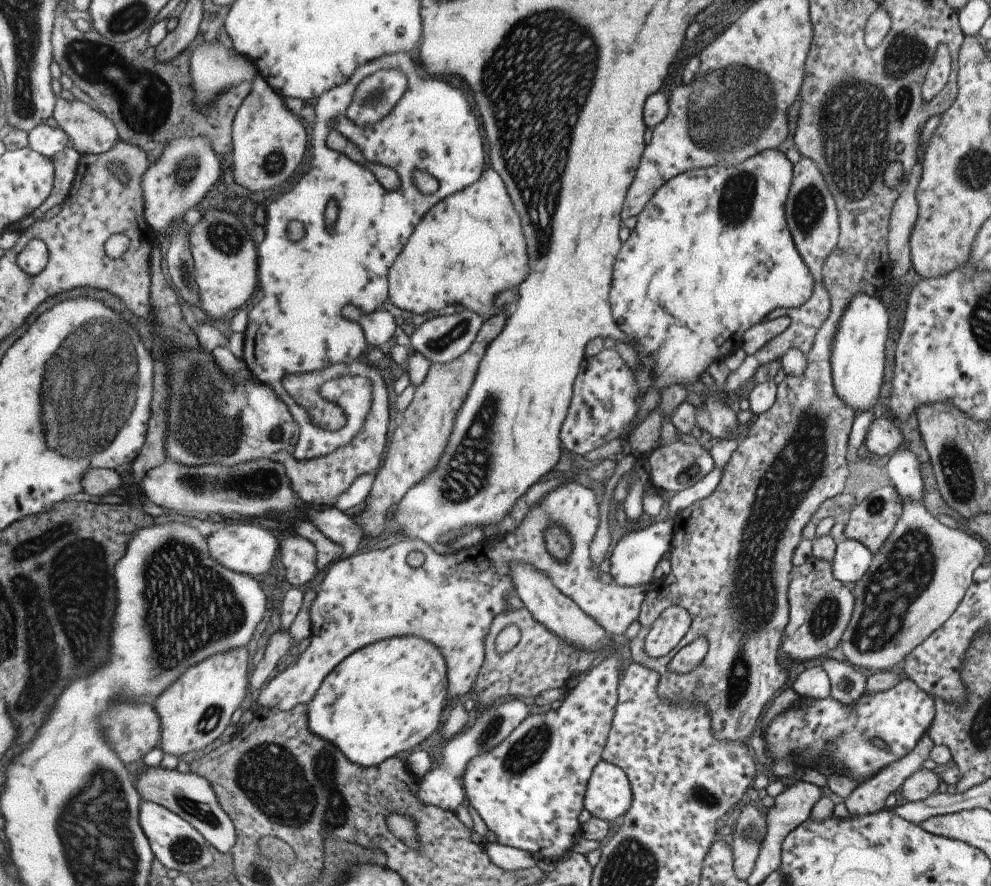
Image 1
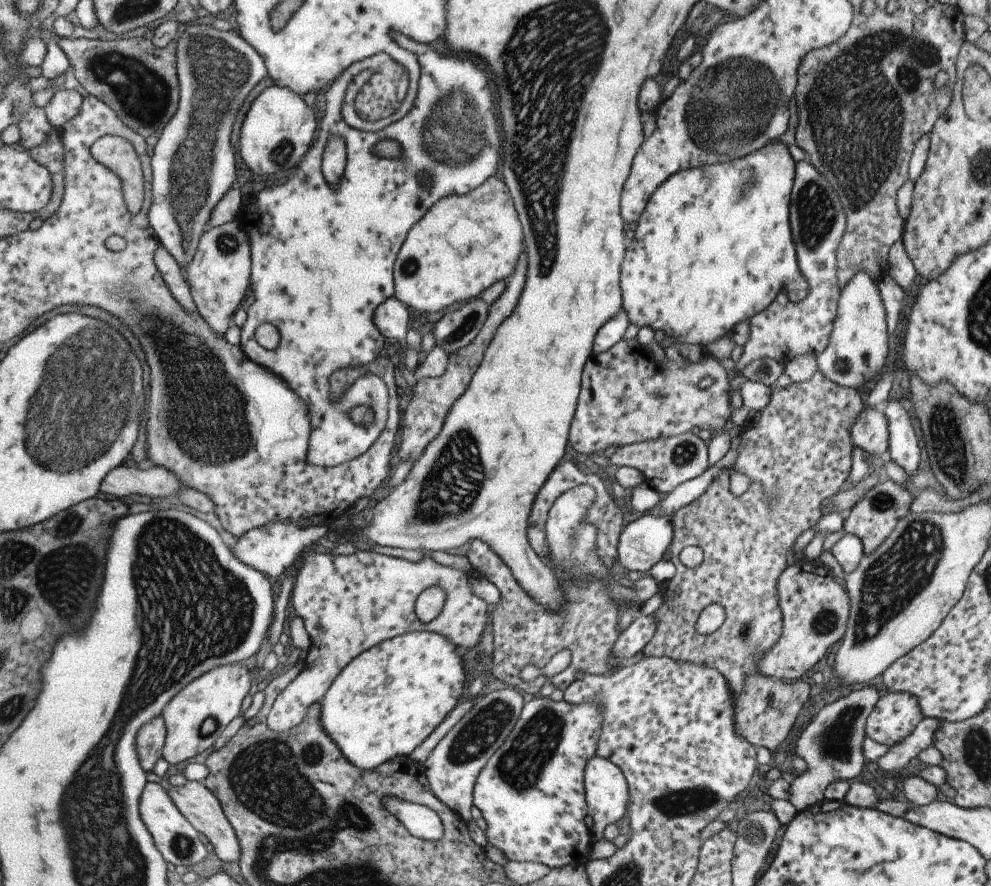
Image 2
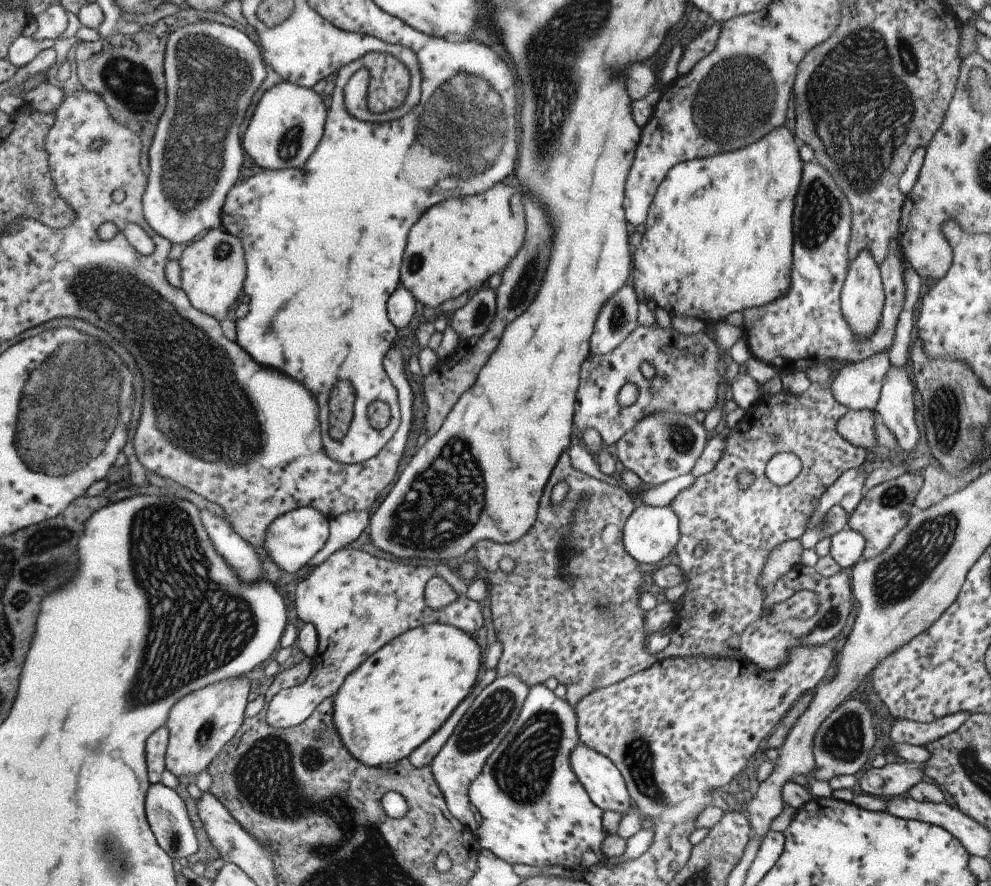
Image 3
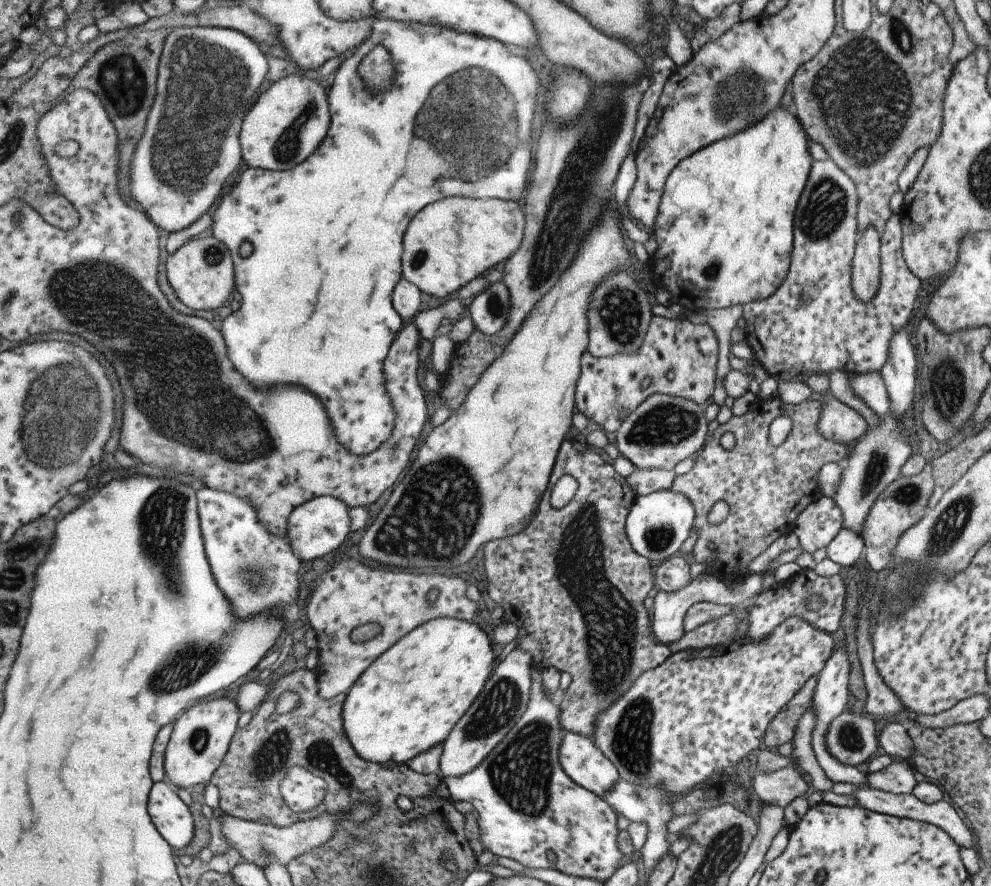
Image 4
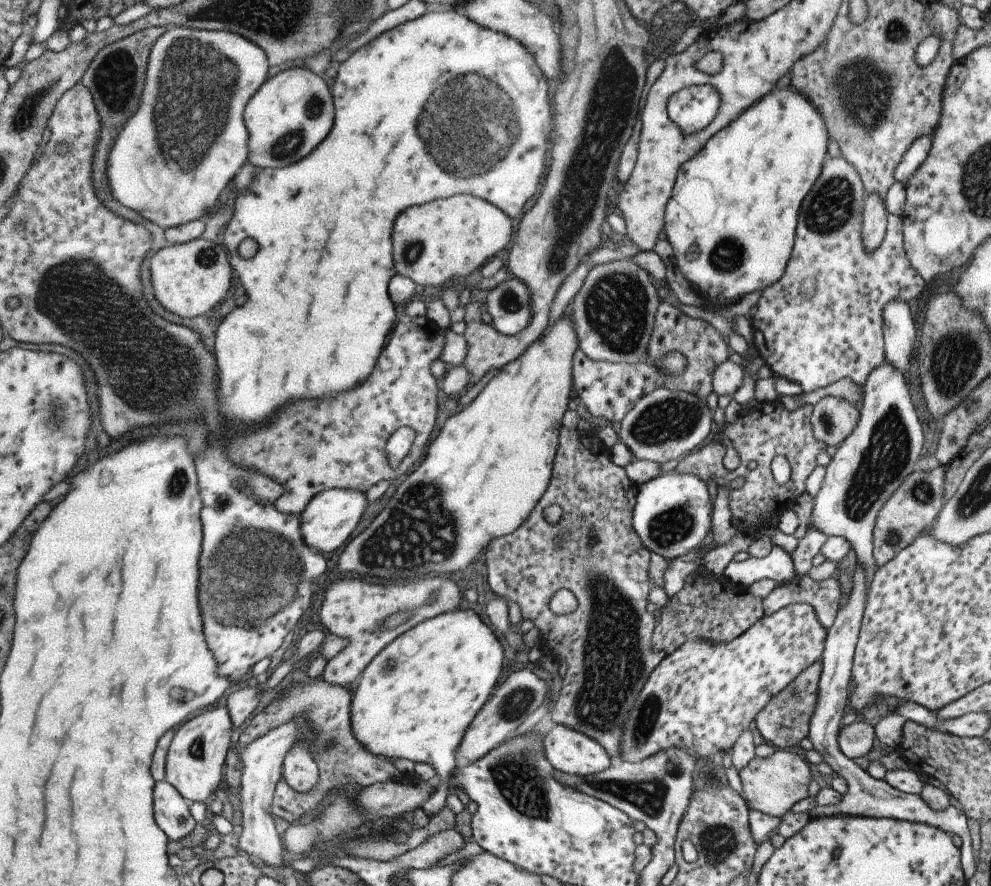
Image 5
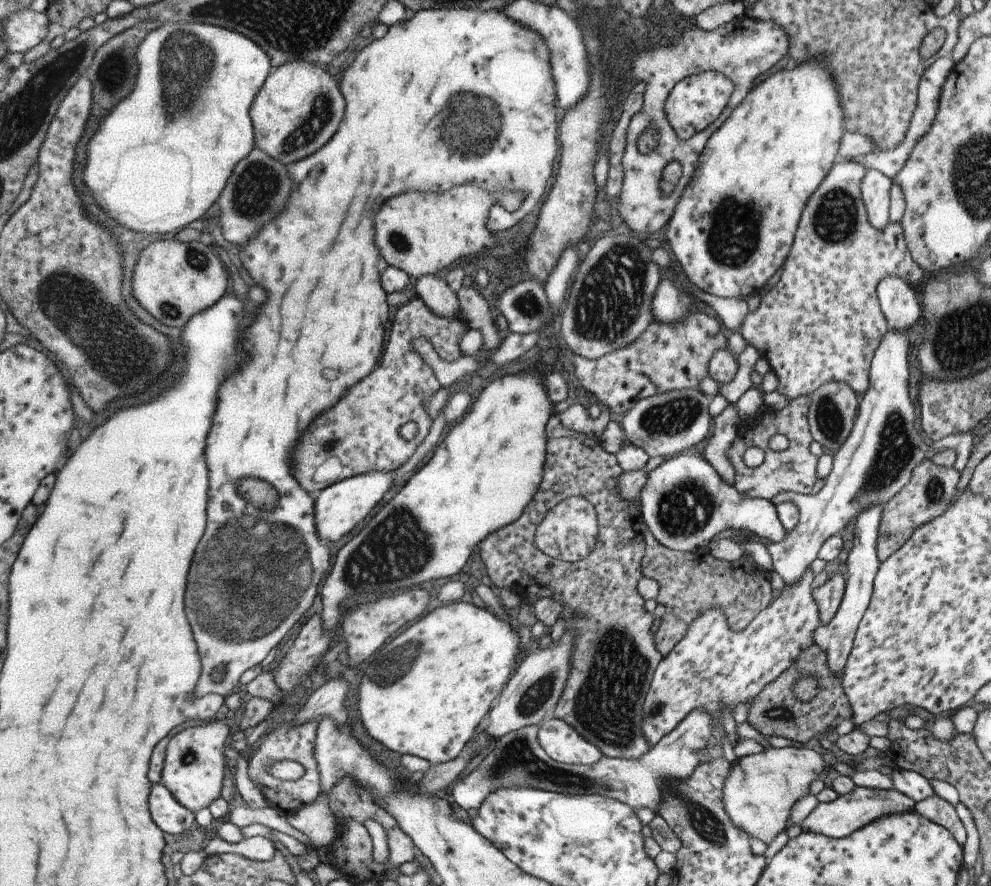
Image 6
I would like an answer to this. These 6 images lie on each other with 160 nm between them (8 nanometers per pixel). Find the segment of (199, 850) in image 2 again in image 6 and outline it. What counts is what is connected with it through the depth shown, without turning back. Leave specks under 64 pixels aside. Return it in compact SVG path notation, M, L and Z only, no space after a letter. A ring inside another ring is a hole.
M154 784L151 791L151 812L166 834L180 835L195 825L195 813L184 807L165 784Z

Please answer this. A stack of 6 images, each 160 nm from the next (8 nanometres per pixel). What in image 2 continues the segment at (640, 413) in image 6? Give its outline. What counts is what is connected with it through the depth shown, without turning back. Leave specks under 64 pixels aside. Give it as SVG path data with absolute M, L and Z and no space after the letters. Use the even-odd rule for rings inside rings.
M690 431L665 437L654 441L642 441L632 445L623 445L617 448L609 457L613 466L630 466L642 472L645 482L661 496L671 492L678 484L691 480L700 475L707 467L707 441L702 441Z

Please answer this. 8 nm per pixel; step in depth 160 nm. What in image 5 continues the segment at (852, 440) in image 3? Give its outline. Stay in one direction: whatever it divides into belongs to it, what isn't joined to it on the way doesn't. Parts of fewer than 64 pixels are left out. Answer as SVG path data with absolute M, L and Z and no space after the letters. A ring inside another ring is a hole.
M824 396L812 406L810 425L815 440L831 451L858 423L858 409L840 398Z

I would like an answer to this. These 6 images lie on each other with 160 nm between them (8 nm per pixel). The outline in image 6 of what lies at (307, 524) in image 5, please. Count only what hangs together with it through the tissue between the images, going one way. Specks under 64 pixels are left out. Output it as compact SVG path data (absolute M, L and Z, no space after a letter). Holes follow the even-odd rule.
M373 471L362 475L349 477L325 487L313 496L313 516L316 535L321 540L337 542L347 532L353 530L364 516L371 512L371 508L383 498L385 491L391 486L391 471Z

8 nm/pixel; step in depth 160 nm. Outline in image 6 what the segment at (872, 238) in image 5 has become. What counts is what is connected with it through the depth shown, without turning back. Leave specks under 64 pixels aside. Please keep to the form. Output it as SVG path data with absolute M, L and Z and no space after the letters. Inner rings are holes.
M866 169L861 179L860 193L867 222L875 230L881 230L888 223L889 191L892 183L875 169Z

